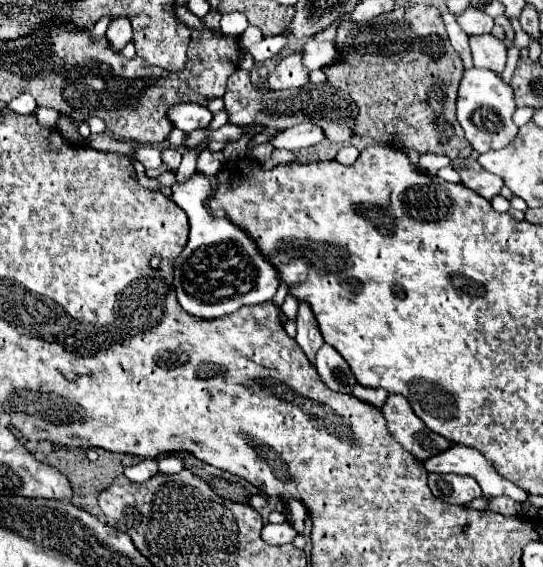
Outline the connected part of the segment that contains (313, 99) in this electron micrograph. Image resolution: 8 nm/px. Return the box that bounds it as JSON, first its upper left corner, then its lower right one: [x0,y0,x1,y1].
[223,69,359,143]

